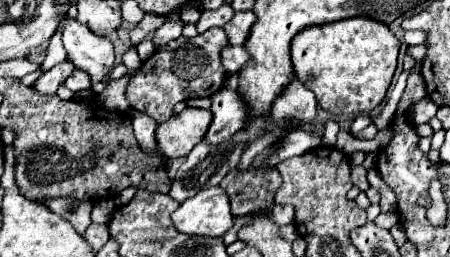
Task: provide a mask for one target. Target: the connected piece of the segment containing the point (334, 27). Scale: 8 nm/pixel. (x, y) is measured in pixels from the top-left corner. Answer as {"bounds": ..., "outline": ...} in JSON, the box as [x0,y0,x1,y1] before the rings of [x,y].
{"bounds":[292,19,400,115],"outline":[[[340,19],[302,29],[292,39],[292,65],[296,79],[314,91],[320,107],[334,115],[360,115],[376,109],[396,71],[400,41],[388,25],[368,19]]]}

